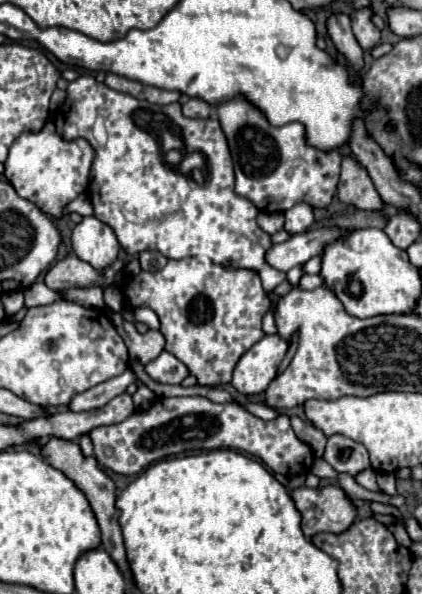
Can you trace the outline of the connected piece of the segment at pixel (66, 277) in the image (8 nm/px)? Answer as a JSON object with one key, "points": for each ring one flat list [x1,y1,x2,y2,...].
{"points":[[69,255,55,263,47,275,45,285,55,291,69,291,75,287,111,287,115,281,115,275,123,267,123,261,117,261,105,269,93,269,89,263,81,261,75,255]]}

